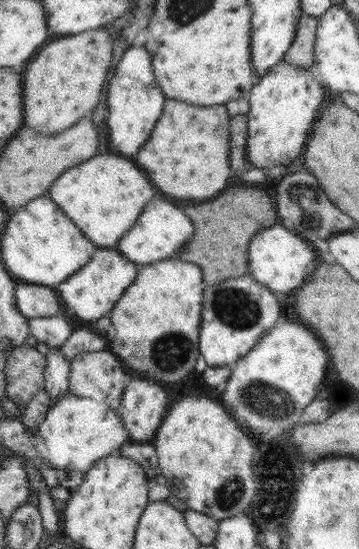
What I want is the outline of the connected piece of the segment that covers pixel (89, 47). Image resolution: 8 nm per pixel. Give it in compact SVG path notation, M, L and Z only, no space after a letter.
M101 28L85 30L59 41L43 45L21 73L23 77L23 123L43 135L55 135L75 125L81 117L89 117L99 103L101 89L113 61L113 39Z

